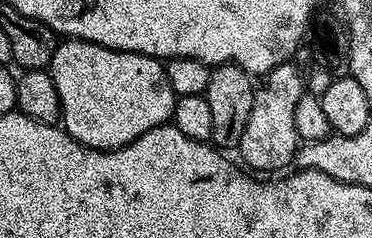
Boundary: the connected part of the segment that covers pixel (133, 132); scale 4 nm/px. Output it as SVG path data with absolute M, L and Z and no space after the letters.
M65 37L58 42L47 70L59 93L60 126L84 147L99 151L126 147L131 141L156 132L158 127L168 124L173 118L177 96L171 89L171 81L167 81L165 63L149 55L140 55L137 51L112 51L85 39Z

